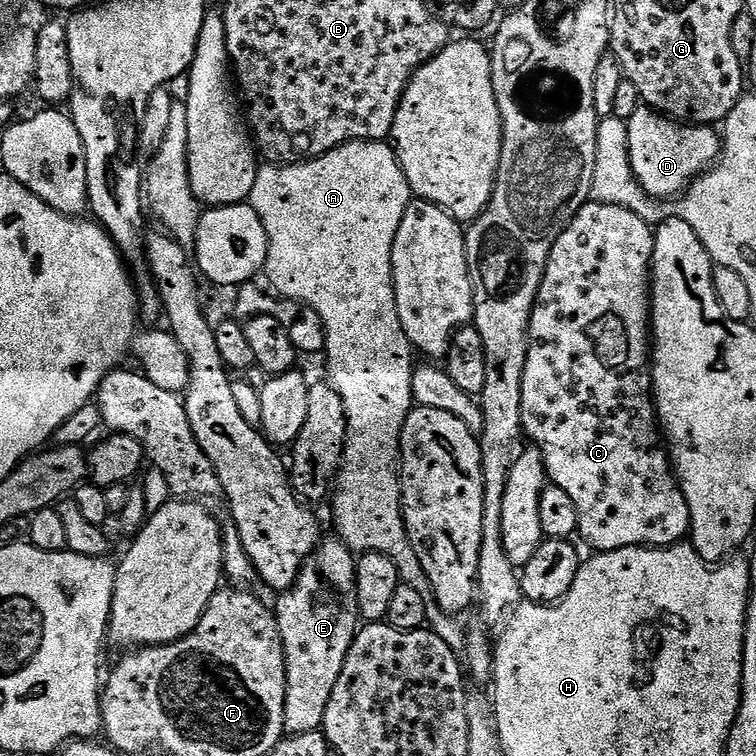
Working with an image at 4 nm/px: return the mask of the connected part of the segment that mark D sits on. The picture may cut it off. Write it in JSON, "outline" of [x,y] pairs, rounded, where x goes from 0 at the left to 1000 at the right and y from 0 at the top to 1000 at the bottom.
{"outline":[[[844,140],[839,146],[839,151],[831,155],[828,168],[831,171],[828,197],[831,214],[836,222],[836,231],[840,233],[843,243],[862,262],[889,259],[893,254],[899,253],[899,255],[903,255],[910,245],[948,210],[955,194],[954,176],[946,168],[906,164],[886,159],[882,153],[864,148],[856,140]]]}

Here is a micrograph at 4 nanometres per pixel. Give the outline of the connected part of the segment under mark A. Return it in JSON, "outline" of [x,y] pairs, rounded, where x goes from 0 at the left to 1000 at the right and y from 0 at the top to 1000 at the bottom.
{"outline":[[[466,185],[462,190],[450,190],[438,196],[431,204],[398,210],[396,214],[377,214],[372,218],[354,217],[345,221],[339,229],[339,239],[333,247],[331,269],[335,278],[341,283],[347,299],[352,304],[354,316],[354,335],[349,348],[348,364],[354,365],[360,374],[361,388],[372,386],[377,398],[390,399],[403,409],[411,409],[423,423],[429,434],[429,462],[427,474],[434,475],[434,497],[440,513],[455,530],[455,549],[458,552],[458,575],[452,589],[452,612],[447,620],[447,644],[438,652],[439,688],[444,692],[443,708],[455,717],[467,731],[480,733],[484,730],[503,730],[515,735],[529,755],[529,765],[533,771],[541,772],[554,783],[567,782],[566,766],[553,743],[553,735],[540,716],[540,708],[534,700],[534,681],[529,679],[529,632],[526,628],[526,610],[529,606],[529,569],[534,562],[534,554],[548,538],[544,503],[548,488],[546,462],[534,447],[534,438],[529,435],[526,413],[521,399],[521,384],[519,382],[519,327],[521,325],[521,310],[526,310],[526,299],[532,291],[532,283],[537,272],[545,269],[548,261],[545,249],[537,241],[537,235],[529,224],[529,216],[524,213],[524,202],[519,200],[519,192],[513,188],[500,185]]]}

